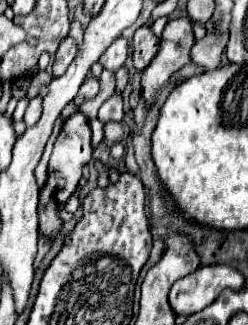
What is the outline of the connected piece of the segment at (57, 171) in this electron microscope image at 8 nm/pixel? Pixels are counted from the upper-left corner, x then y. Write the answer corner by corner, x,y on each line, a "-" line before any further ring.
77,111
67,121
63,121
61,133
57,135
53,155
49,161
49,177
39,193
39,233
43,237
49,237
49,233
63,229
63,219
59,217
59,211
67,203
67,199
75,193
77,183
83,175
83,167
91,161
91,157
93,157
93,147
91,147
89,119

